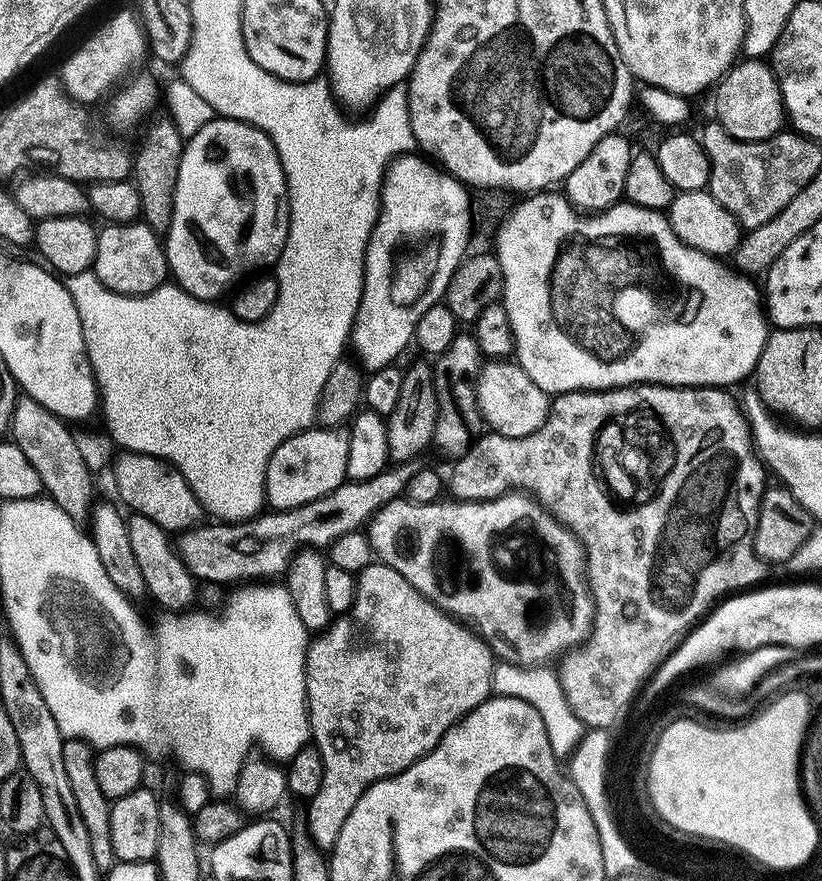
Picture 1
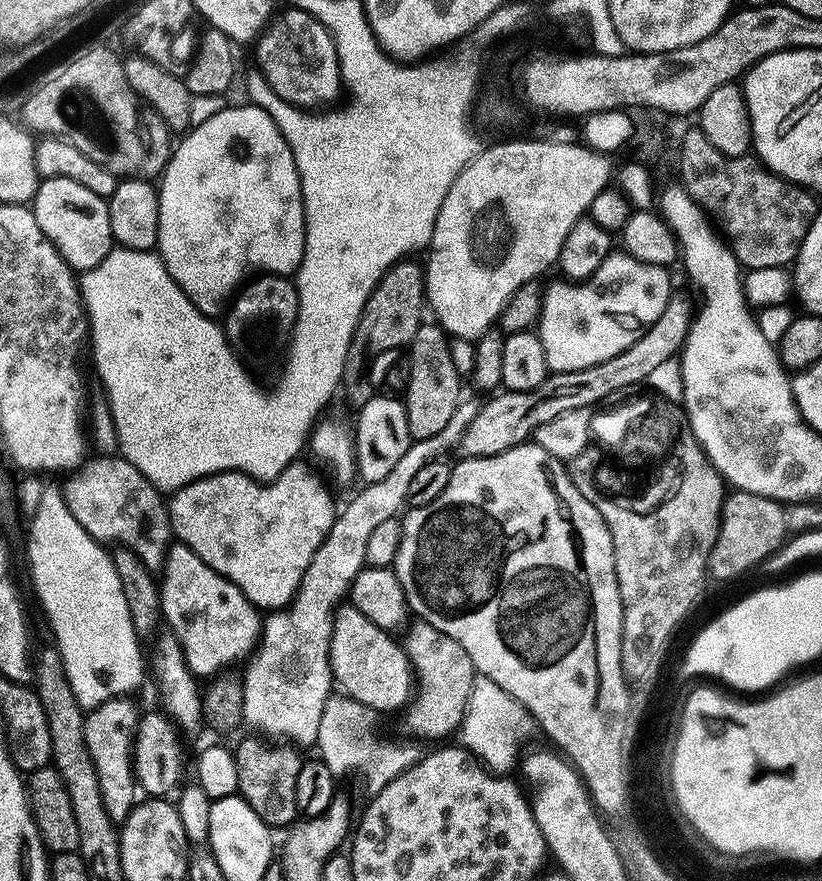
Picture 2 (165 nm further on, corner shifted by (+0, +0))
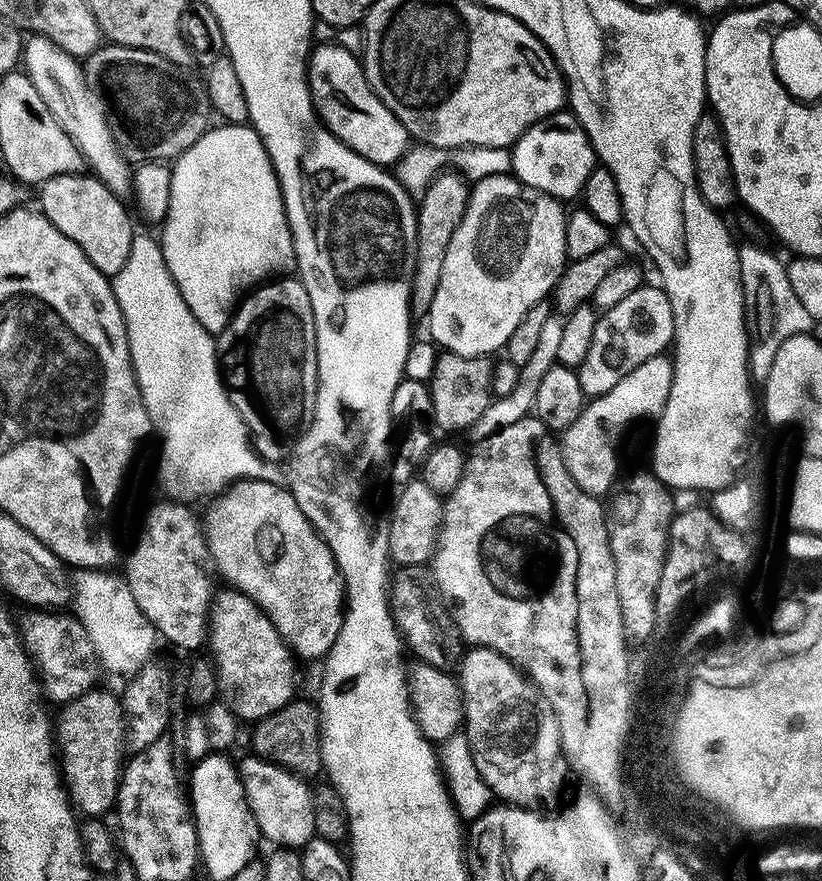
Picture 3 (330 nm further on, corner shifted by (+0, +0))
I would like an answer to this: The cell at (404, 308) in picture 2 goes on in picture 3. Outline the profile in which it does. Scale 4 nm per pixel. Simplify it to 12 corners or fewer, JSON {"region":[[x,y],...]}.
{"region":[[452,170],[418,204],[412,315],[432,308],[470,184]]}

